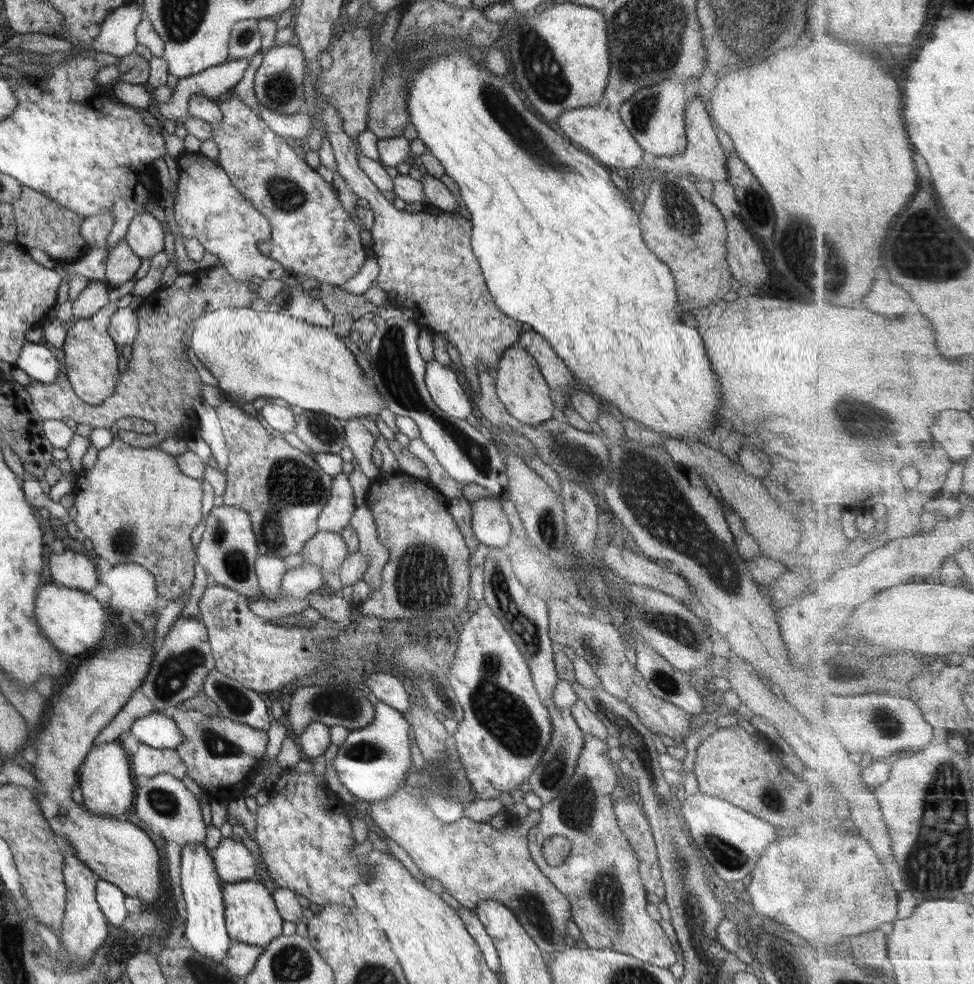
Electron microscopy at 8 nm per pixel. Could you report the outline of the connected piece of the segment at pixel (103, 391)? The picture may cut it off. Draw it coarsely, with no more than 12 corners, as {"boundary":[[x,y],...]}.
{"boundary":[[115,303],[72,319],[61,348],[73,392],[91,406],[113,394]]}

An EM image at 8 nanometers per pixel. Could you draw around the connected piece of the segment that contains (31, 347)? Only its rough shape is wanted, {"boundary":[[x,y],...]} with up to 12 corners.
{"boundary":[[26,341],[13,366],[51,384],[60,374],[55,355]]}

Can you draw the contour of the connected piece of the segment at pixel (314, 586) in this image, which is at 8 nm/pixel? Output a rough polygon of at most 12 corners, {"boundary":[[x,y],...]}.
{"boundary":[[314,564],[283,573],[279,597],[305,599],[324,590]]}

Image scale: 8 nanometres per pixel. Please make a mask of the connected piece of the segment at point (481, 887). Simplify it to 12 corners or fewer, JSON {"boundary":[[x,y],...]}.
{"boundary":[[398,788],[379,830],[476,915],[504,904],[543,957],[567,948],[570,904],[517,832],[442,823]]}

